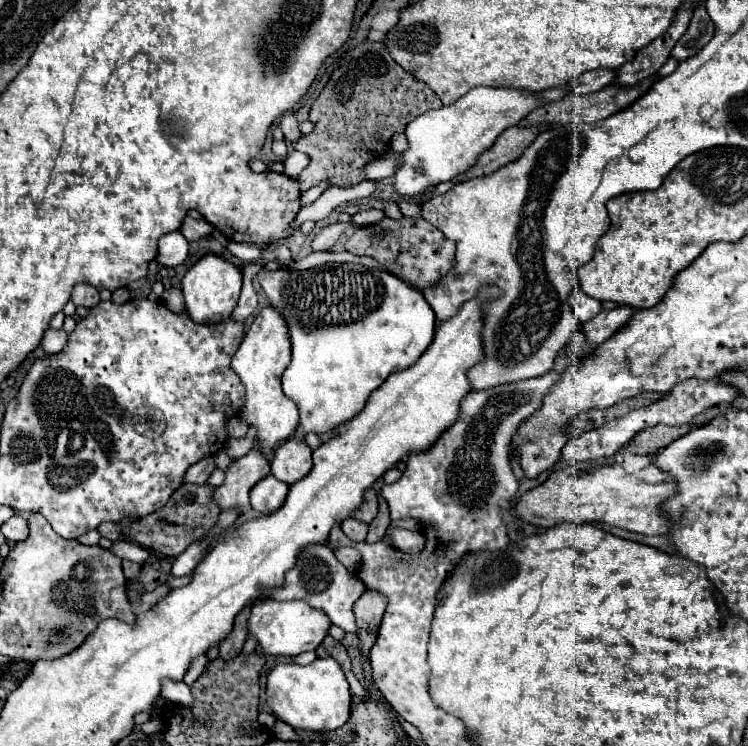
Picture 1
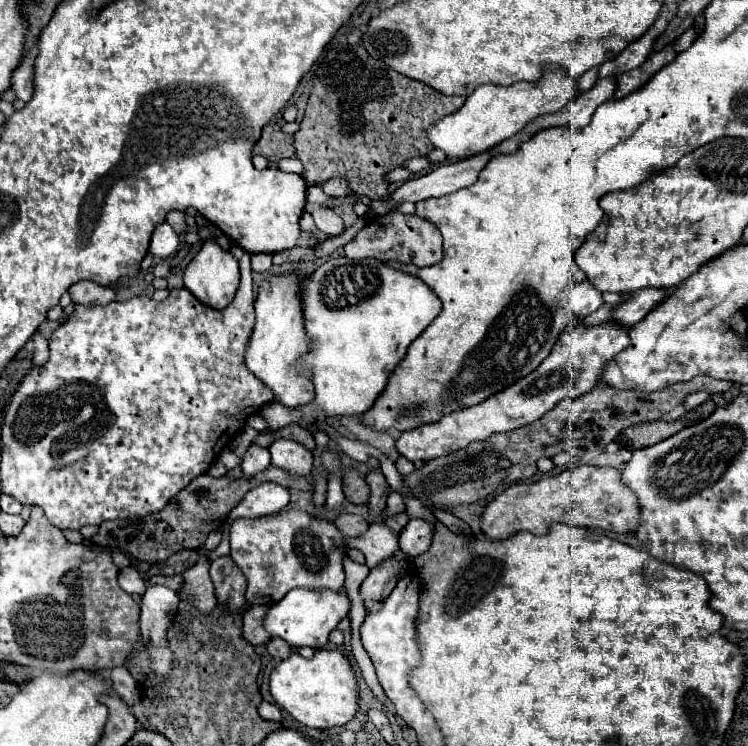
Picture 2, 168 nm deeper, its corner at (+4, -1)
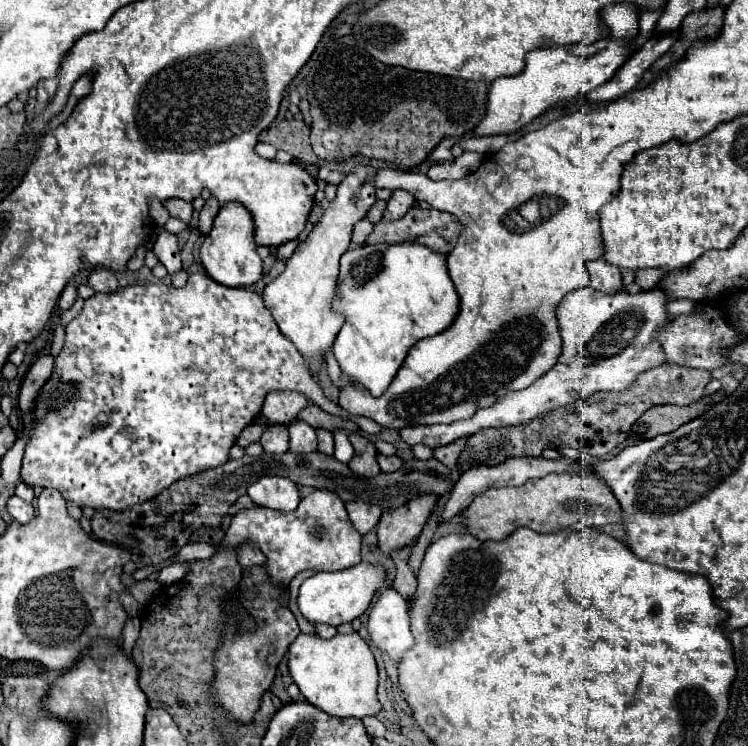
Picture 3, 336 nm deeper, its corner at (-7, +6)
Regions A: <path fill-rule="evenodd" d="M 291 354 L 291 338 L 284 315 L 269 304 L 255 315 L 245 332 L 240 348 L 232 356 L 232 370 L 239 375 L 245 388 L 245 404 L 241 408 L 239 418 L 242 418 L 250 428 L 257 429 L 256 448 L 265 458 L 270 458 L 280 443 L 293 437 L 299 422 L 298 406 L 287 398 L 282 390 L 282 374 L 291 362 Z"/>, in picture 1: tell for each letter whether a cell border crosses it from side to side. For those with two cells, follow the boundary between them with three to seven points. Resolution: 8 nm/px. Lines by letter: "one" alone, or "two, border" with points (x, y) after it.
A: one

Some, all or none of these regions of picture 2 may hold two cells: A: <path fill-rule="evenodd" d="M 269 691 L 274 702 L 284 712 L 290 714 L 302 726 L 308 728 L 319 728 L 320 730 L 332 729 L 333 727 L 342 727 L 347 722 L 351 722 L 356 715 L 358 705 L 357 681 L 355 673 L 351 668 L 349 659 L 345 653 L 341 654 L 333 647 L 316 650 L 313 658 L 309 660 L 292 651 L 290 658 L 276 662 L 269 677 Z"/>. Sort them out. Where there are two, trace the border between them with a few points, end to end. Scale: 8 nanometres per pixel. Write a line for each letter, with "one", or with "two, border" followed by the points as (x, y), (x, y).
A: one

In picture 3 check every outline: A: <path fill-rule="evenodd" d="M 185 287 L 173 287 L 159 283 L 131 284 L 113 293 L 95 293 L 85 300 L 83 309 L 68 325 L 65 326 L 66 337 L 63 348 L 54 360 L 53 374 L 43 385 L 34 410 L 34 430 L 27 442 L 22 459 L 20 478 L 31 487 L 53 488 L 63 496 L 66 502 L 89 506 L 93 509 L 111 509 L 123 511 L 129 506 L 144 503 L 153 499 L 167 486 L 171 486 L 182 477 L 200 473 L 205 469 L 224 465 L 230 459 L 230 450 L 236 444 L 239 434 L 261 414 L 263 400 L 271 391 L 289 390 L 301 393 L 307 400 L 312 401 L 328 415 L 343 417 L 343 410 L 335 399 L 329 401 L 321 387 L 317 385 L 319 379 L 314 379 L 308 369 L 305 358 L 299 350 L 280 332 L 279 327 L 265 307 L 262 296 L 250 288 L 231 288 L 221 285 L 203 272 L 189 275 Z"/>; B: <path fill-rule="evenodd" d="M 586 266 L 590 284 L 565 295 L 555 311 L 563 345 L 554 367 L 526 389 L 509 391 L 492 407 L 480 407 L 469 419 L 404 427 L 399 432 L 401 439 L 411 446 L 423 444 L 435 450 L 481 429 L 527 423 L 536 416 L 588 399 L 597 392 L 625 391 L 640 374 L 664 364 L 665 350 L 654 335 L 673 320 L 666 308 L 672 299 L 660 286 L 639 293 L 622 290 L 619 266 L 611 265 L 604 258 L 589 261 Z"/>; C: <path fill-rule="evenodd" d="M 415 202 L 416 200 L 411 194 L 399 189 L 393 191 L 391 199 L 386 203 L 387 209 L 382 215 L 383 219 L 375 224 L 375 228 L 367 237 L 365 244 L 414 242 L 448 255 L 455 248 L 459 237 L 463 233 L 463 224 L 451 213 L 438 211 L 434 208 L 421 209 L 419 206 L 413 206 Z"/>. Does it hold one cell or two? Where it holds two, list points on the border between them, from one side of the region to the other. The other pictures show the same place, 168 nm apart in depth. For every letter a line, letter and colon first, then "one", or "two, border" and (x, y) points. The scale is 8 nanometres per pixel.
A: one
B: two, border (589, 284), (599, 291), (607, 293), (622, 290)
C: two, border (413, 206), (401, 218), (382, 220)

